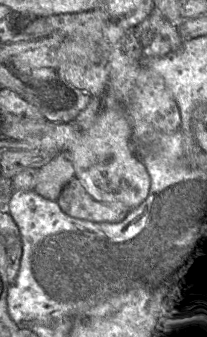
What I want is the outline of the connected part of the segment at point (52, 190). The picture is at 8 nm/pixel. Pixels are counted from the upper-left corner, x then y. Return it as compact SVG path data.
M67 154L55 156L37 171L33 191L49 200L58 200L64 187L75 178L75 168Z

